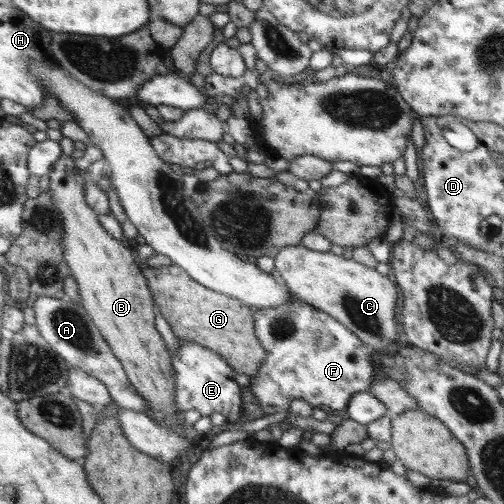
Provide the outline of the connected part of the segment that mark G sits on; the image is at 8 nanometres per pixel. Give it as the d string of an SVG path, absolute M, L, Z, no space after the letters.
M178 266L142 270L150 280L153 305L161 312L177 338L220 353L238 374L254 376L258 372L266 358L266 351L254 335L254 308L242 304L238 298L202 286Z

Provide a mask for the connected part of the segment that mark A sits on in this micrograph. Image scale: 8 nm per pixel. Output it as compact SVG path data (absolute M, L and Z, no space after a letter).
M65 295L61 298L40 296L40 298L36 298L33 309L36 318L35 325L42 338L69 366L84 369L88 374L94 375L94 378L101 379L108 387L113 402L120 405L121 408L142 413L150 410L145 398L134 389L134 385L127 379L127 374L118 357L112 352L81 302L74 302Z

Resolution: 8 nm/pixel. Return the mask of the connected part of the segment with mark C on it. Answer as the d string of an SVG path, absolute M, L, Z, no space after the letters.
M300 244L282 248L274 257L274 263L274 270L280 272L292 294L341 322L360 341L370 345L376 355L389 350L402 338L394 311L399 293L397 286L376 269L331 251L317 252Z

